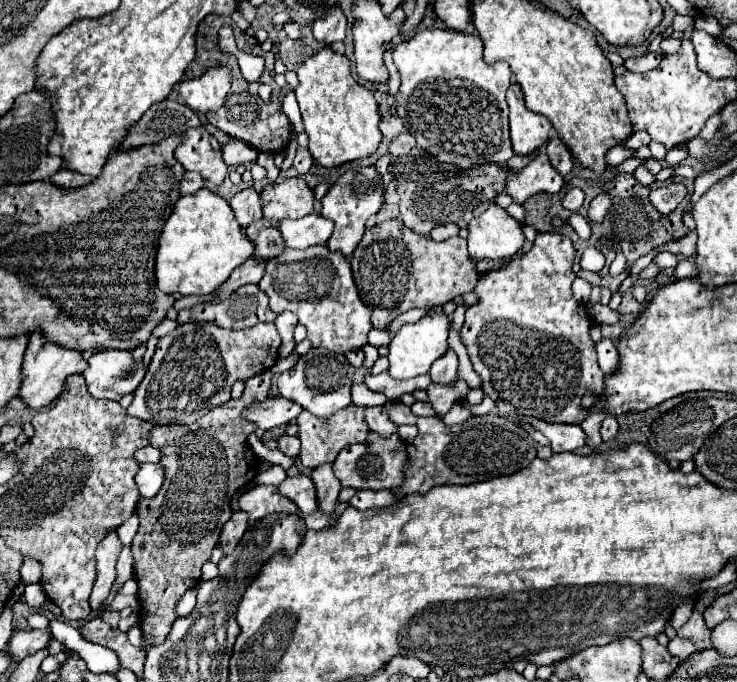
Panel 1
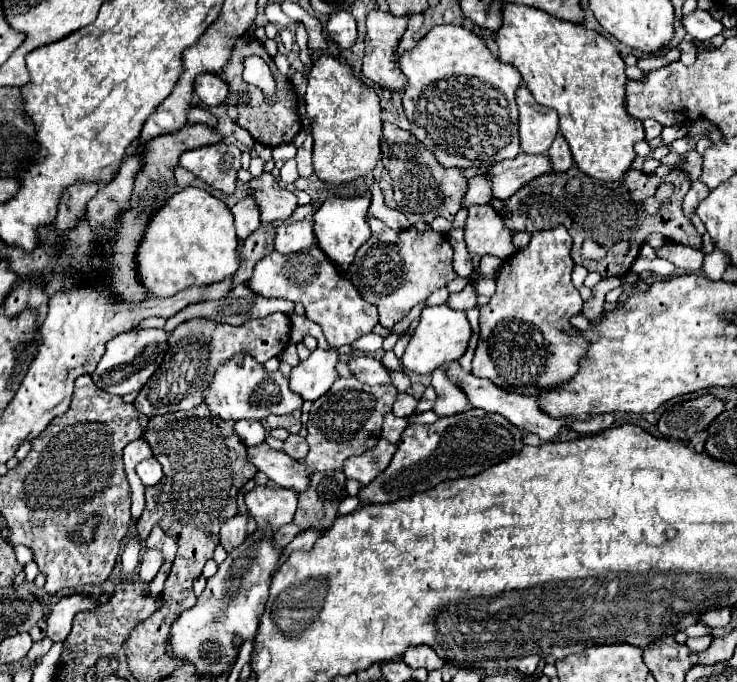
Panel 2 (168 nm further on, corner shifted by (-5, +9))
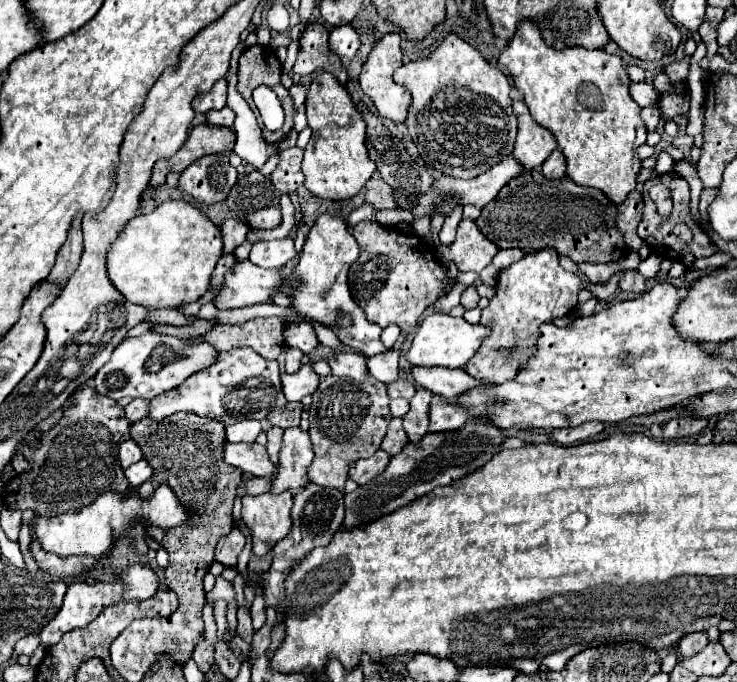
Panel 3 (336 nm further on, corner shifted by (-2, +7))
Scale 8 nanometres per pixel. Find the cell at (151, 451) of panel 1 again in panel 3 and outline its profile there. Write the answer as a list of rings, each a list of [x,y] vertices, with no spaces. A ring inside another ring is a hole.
[[[125,440],[125,442],[121,444],[121,450],[119,450],[119,462],[121,462],[123,468],[131,466],[133,462],[137,462],[137,460],[141,460],[141,458],[143,458],[143,454],[141,454],[141,450],[137,448],[137,444],[135,444],[133,440]]]

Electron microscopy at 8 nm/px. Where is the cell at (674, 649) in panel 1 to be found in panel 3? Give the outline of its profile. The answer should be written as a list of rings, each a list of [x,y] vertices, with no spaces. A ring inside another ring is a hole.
[[[703,632],[687,634],[687,636],[683,636],[681,642],[679,642],[679,652],[681,652],[681,656],[691,658],[691,656],[695,656],[697,652],[701,652],[707,644],[709,644],[709,640],[707,640],[707,636],[705,636]]]

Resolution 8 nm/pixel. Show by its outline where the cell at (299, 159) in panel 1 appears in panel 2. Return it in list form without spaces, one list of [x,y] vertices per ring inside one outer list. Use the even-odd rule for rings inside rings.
[[[310,134],[304,140],[304,144],[298,148],[296,162],[298,162],[298,174],[300,176],[310,176],[314,172],[314,168],[312,168],[312,136]]]

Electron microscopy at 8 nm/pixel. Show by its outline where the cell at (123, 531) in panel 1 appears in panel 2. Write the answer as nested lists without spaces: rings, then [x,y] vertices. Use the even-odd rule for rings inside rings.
[[[148,458],[136,466],[136,472],[144,486],[156,486],[162,480],[162,466],[156,458]]]

